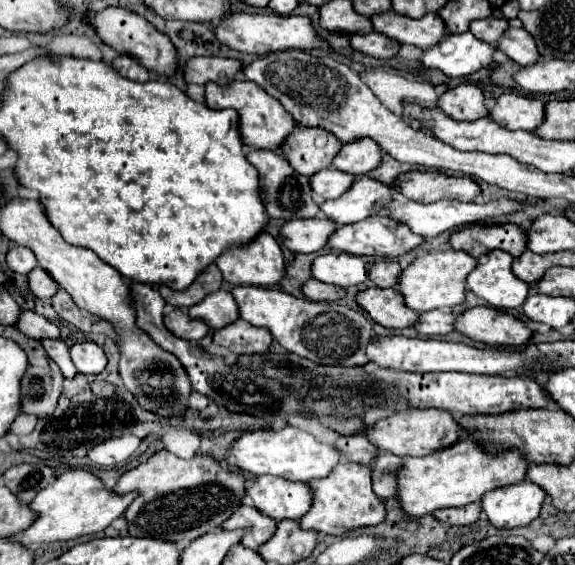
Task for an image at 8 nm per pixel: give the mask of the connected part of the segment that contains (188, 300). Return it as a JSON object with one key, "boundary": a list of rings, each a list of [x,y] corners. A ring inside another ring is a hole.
{"boundary":[[[212,264],[196,278],[196,282],[190,288],[176,292],[176,290],[170,290],[168,286],[160,286],[160,294],[166,300],[166,304],[186,310],[186,308],[202,302],[208,294],[218,292],[220,286],[222,286],[222,274],[218,270],[218,266]]]}

